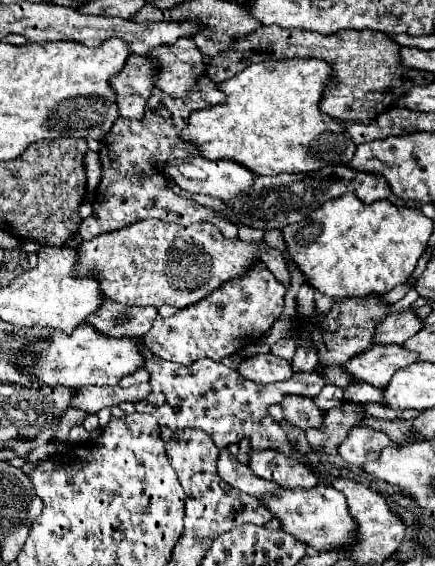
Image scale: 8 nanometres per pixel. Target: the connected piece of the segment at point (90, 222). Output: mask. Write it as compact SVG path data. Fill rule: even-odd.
M201 78L197 86L183 98L171 98L169 94L161 92L159 88L153 88L153 94L147 100L147 110L143 120L129 120L129 118L117 118L117 122L111 126L109 134L101 140L101 164L103 164L103 178L97 186L97 194L93 200L93 212L87 216L81 226L79 234L83 240L89 240L103 232L113 232L119 228L125 228L137 220L145 218L157 218L163 222L175 222L181 226L189 226L195 222L209 222L215 224L225 238L237 238L237 226L229 224L221 216L213 214L209 208L185 200L177 194L173 194L167 188L169 178L157 172L157 162L169 162L173 158L191 158L199 156L197 150L191 146L185 146L181 142L179 132L185 128L185 122L189 120L189 114L193 110L209 108L215 104L225 102L225 94L217 90L217 84L209 82L209 78Z

